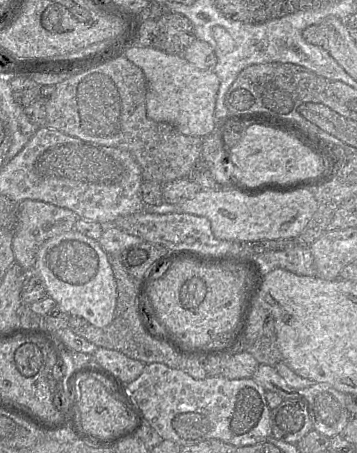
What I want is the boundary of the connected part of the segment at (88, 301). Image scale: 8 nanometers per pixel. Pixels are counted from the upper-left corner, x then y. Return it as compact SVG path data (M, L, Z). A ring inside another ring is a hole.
M72 229L47 239L36 254L36 261L29 274L39 276L46 287L47 296L53 298L59 308L70 316L78 316L93 326L102 328L109 325L113 318L117 301L117 286L108 254L98 241Z

